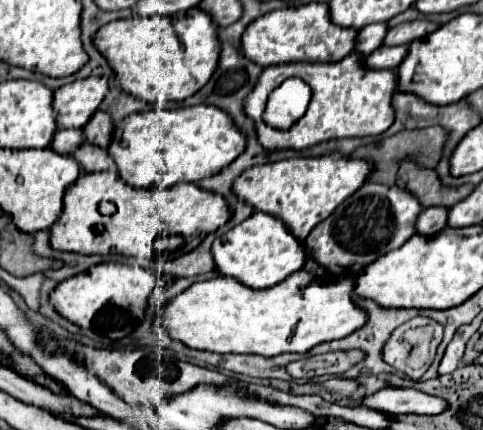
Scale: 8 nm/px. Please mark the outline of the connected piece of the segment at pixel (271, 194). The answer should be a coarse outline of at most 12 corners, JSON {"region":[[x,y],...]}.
{"region":[[341,154],[245,170],[233,194],[303,242],[371,174]]}

